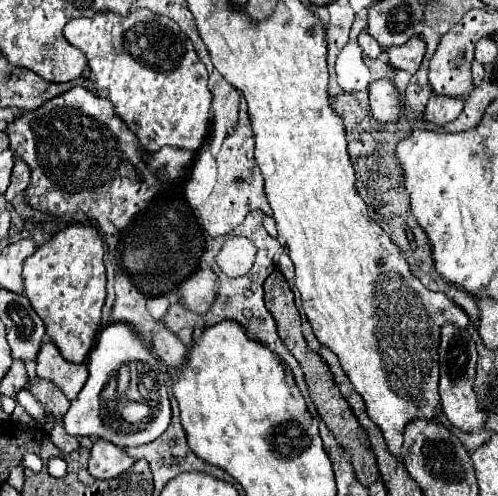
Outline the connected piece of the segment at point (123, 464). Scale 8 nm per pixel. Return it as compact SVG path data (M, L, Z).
M98 439L90 453L88 471L94 479L114 479L132 467L134 459L126 451L110 441Z

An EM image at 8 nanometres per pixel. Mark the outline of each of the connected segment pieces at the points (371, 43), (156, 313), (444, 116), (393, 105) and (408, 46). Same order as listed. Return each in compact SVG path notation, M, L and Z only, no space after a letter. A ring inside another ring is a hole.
M366 31L360 33L360 37L358 37L358 45L360 45L362 51L364 51L368 57L372 57L372 59L376 59L376 57L382 53L382 47L378 45L378 41L376 41L370 33L366 33Z
M166 295L151 297L147 302L147 306L152 317L160 321L164 317L166 309L168 309L168 299L166 299Z
M432 93L426 105L424 117L432 123L448 123L448 121L454 121L462 113L462 107L464 107L464 101L460 97Z
M378 79L370 85L368 91L370 97L370 109L376 119L388 123L396 121L398 117L398 101L396 101L396 91L394 83L390 79Z
M414 35L404 45L390 47L388 53L390 53L390 65L394 69L404 69L404 71L414 75L422 63L422 59L424 59L426 43L420 35Z

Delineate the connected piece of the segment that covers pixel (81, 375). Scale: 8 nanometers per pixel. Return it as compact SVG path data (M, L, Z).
M44 341L38 357L36 357L38 369L36 373L54 385L62 389L62 393L72 401L78 397L80 389L84 387L88 379L88 365L86 363L70 363L60 355L60 349L54 341Z

